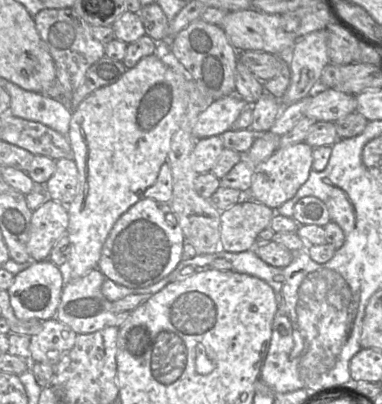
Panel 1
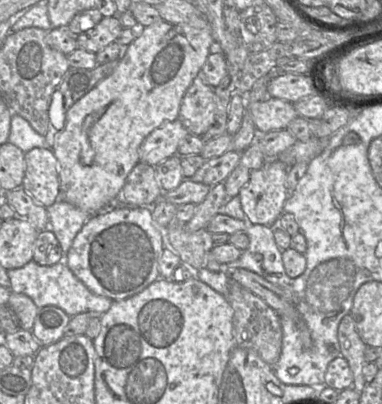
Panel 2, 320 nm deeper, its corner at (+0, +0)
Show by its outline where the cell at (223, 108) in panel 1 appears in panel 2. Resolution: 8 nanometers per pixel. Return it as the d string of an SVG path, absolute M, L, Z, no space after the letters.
M179 120L168 122L153 130L139 148L139 163L153 167L177 155L180 142L190 133Z

